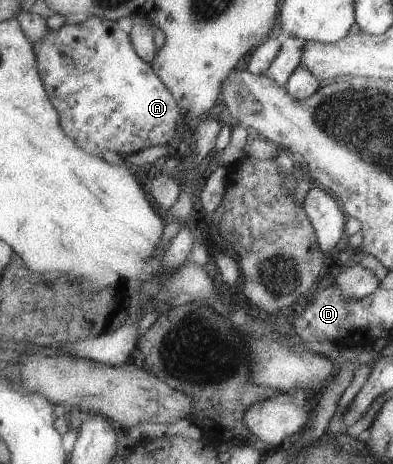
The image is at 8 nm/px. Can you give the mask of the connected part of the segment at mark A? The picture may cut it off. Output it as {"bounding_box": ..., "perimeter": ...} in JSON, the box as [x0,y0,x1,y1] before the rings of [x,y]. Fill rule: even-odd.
{"bounding_box":[35,16,190,157],"perimeter":[[[94,16],[79,24],[67,21],[57,31],[50,30],[44,39],[37,41],[35,50],[42,79],[45,80],[53,105],[61,113],[67,135],[86,151],[95,156],[116,151],[125,157],[154,145],[165,145],[170,153],[178,149],[182,141],[182,135],[178,136],[178,125],[190,122],[175,93],[158,75],[153,64],[138,53],[133,36],[120,27],[118,20]]]}

